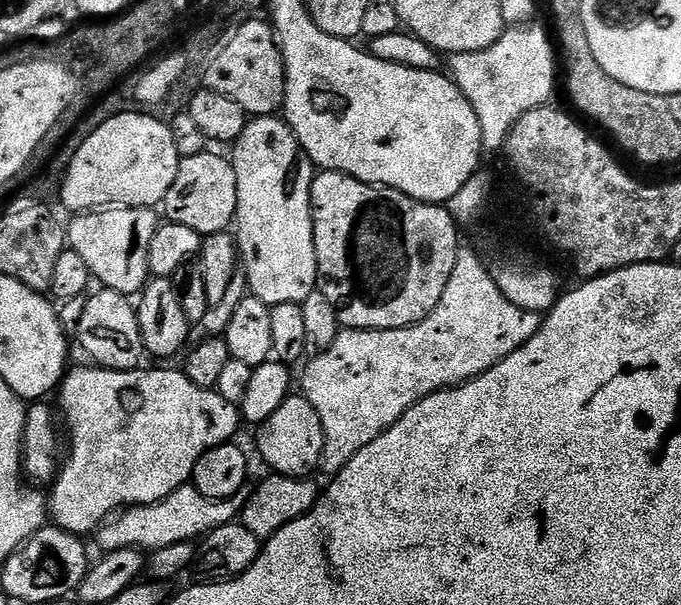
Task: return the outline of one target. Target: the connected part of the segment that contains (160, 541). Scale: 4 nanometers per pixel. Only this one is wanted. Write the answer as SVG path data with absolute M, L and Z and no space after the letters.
M185 486L174 490L174 494L170 494L165 500L159 500L157 504L132 506L121 511L115 519L105 523L95 533L94 539L101 553L123 548L155 550L173 546L174 543L196 542L218 526L233 523L243 512L248 498L249 493L242 491L225 500L211 500L202 498L202 494L198 494L196 488Z

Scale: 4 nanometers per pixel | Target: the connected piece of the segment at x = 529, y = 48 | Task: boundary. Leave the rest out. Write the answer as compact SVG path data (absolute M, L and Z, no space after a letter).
M532 22L527 26L509 27L498 42L486 50L457 52L447 57L446 68L448 64L451 79L460 87L470 106L474 106L474 114L478 114L485 153L499 153L518 118L551 101L548 99L556 88L558 56L550 36L549 40L536 22Z

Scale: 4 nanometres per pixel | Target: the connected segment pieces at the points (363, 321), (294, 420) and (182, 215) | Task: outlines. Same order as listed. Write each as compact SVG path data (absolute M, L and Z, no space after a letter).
M321 171L312 177L312 225L314 226L314 250L316 251L316 279L318 290L326 294L330 306L338 314L338 322L345 329L350 328L409 328L411 324L422 322L438 306L446 282L450 282L450 273L454 270L454 258L462 247L460 236L456 233L457 221L453 220L451 211L438 204L423 204L420 200L410 198L393 188L381 188L375 184L364 184L353 176L341 172Z
M289 394L286 402L266 418L266 422L259 425L256 436L256 448L260 451L260 456L269 464L271 471L277 476L299 476L308 478L313 475L312 471L320 468L320 459L324 449L324 431L322 430L322 420L318 418L318 410L314 410L312 403L303 394Z
M206 152L180 161L178 178L166 194L162 205L167 223L186 226L201 238L227 232L233 227L238 206L238 182L229 158L218 158Z

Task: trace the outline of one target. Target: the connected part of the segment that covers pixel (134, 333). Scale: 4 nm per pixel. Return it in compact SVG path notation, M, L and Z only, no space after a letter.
M109 288L93 291L86 299L86 310L82 310L82 322L75 335L80 339L89 361L102 368L113 368L116 372L131 372L141 367L145 359L144 339L138 326L133 301L120 292Z

